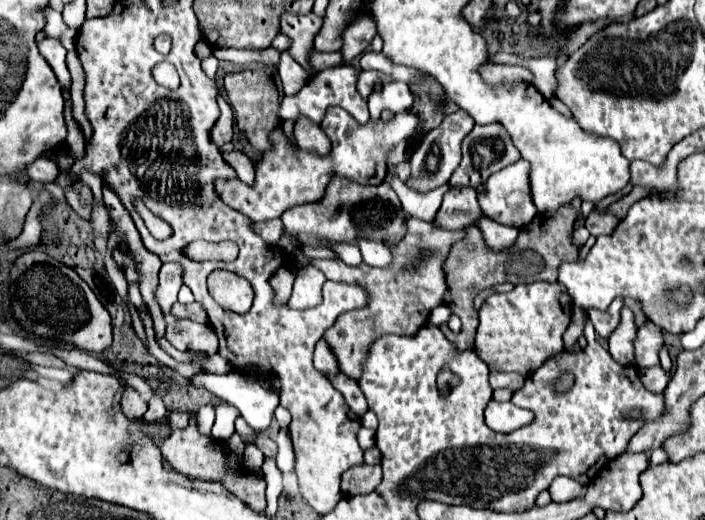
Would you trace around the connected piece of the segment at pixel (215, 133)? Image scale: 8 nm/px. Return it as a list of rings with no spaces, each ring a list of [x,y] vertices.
[[[217,94],[217,104],[219,104],[219,110],[221,110],[221,116],[217,118],[217,122],[215,122],[213,130],[211,130],[211,140],[215,140],[215,144],[221,146],[225,142],[231,142],[233,122],[231,122],[231,106],[225,104],[223,94]]]

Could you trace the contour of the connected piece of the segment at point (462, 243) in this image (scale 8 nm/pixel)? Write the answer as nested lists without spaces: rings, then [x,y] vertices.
[[[573,206],[559,208],[559,212],[547,212],[547,214],[537,214],[527,228],[519,234],[519,240],[513,248],[507,252],[491,252],[485,248],[481,232],[471,226],[463,228],[463,238],[457,240],[451,246],[451,252],[445,260],[445,280],[447,280],[447,292],[443,296],[443,304],[453,310],[463,322],[461,332],[459,332],[459,344],[455,346],[459,350],[473,348],[475,340],[475,330],[477,330],[477,312],[473,310],[473,298],[477,292],[501,284],[501,282],[513,282],[513,284],[527,284],[527,282],[557,282],[557,268],[563,260],[577,260],[581,246],[573,242],[573,222],[579,216],[579,212],[573,210]]]

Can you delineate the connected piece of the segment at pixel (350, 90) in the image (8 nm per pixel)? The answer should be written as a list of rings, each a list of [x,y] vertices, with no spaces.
[[[343,64],[339,68],[329,68],[329,70],[321,70],[317,72],[295,96],[285,96],[281,102],[280,117],[282,120],[297,120],[301,114],[309,116],[313,122],[321,122],[325,116],[325,110],[329,106],[341,106],[343,110],[347,110],[357,122],[365,124],[369,120],[369,110],[367,110],[367,100],[361,98],[361,94],[355,88],[357,82],[357,70]]]

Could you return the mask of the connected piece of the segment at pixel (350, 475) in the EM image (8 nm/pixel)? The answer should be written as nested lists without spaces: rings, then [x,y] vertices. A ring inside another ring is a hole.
[[[361,464],[361,466],[349,468],[347,472],[343,472],[341,492],[345,492],[347,496],[367,494],[367,492],[371,492],[371,488],[375,488],[379,484],[379,480],[381,480],[381,468],[379,466]]]

